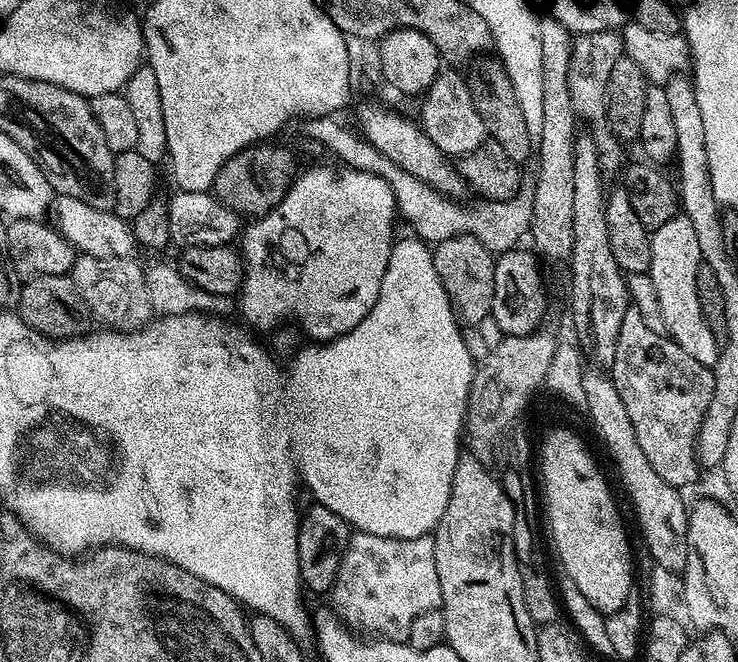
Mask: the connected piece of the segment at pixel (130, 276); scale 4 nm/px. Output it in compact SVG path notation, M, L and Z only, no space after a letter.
M77 255L70 273L77 284L82 302L88 307L89 317L97 325L114 332L137 332L153 319L150 294L147 293L145 269L127 260L127 255L116 258L94 258Z

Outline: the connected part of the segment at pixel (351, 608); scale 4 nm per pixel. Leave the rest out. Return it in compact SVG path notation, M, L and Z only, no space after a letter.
M356 532L348 537L348 548L338 570L338 578L330 593L331 607L349 628L380 640L407 641L410 628L422 614L435 612L442 602L442 586L438 586L438 566L434 566L434 539L431 535L414 540L392 540Z

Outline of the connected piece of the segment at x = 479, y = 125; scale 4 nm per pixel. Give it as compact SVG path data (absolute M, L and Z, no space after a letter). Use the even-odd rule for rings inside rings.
M440 71L428 91L423 93L423 100L424 105L420 108L418 123L430 138L430 142L434 142L434 146L438 146L438 150L442 150L445 157L459 158L482 146L486 138L484 123L478 110L474 110L474 100L470 98L468 81L461 73L459 76L456 72Z

